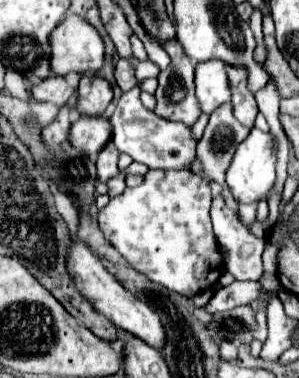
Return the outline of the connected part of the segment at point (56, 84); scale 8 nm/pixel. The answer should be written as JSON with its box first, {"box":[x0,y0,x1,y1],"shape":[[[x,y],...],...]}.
{"box":[32,75,74,107],"shape":[[[56,75],[46,77],[40,85],[32,87],[32,97],[36,101],[50,101],[58,107],[62,107],[70,99],[72,93],[74,89],[64,81],[64,77],[56,77]]]}

